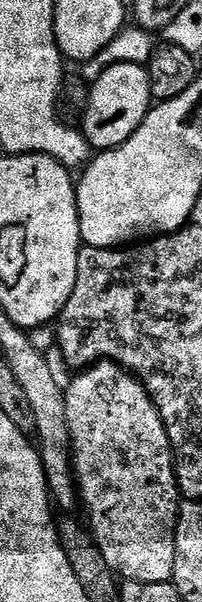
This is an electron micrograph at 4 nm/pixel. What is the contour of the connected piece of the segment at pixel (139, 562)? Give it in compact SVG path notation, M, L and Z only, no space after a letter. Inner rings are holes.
M93 363L91 367L81 370L68 386L64 393L66 401L66 421L70 429L70 441L72 442L72 471L76 475L76 490L78 492L78 503L88 514L86 526L92 532L92 539L97 549L102 553L106 565L111 569L113 575L124 581L138 581L139 583L171 583L174 573L174 553L176 552L176 522L180 512L182 496L180 488L176 486L176 465L170 445L170 437L166 433L166 425L158 413L148 391L140 384L140 380L129 371L119 367L116 363Z

